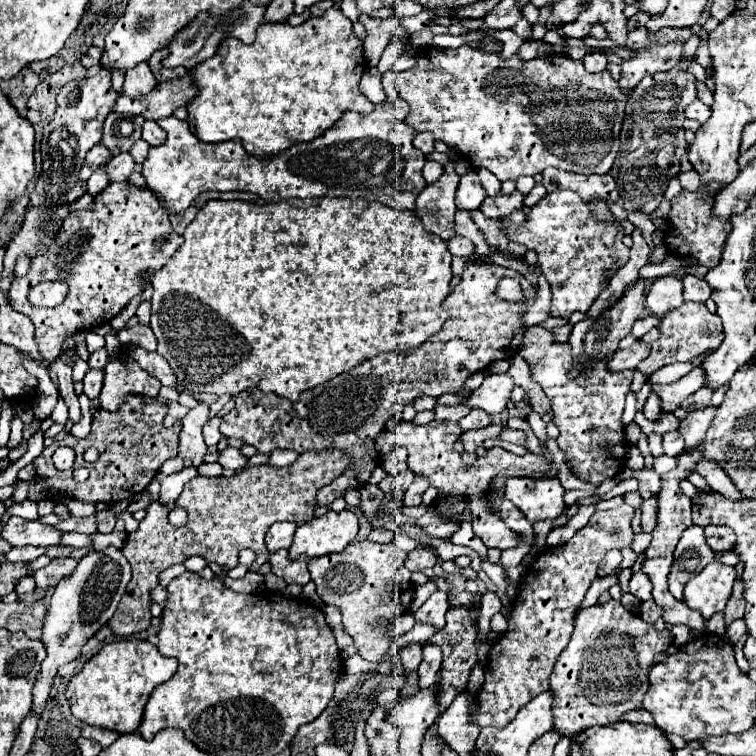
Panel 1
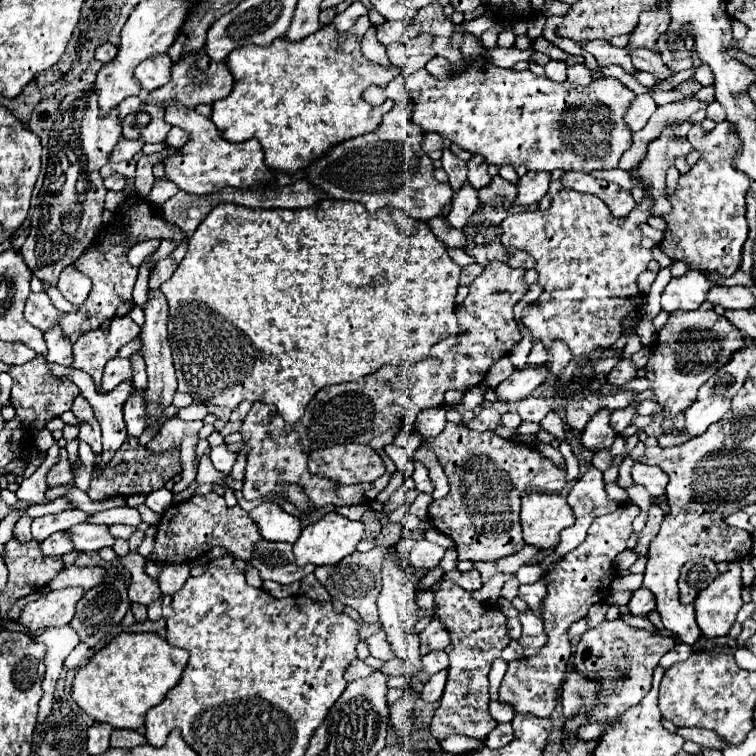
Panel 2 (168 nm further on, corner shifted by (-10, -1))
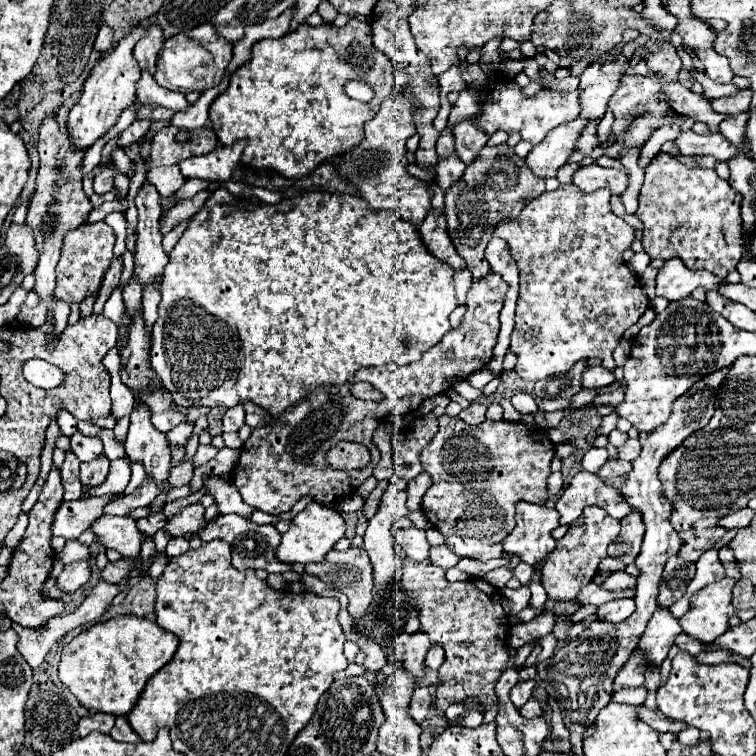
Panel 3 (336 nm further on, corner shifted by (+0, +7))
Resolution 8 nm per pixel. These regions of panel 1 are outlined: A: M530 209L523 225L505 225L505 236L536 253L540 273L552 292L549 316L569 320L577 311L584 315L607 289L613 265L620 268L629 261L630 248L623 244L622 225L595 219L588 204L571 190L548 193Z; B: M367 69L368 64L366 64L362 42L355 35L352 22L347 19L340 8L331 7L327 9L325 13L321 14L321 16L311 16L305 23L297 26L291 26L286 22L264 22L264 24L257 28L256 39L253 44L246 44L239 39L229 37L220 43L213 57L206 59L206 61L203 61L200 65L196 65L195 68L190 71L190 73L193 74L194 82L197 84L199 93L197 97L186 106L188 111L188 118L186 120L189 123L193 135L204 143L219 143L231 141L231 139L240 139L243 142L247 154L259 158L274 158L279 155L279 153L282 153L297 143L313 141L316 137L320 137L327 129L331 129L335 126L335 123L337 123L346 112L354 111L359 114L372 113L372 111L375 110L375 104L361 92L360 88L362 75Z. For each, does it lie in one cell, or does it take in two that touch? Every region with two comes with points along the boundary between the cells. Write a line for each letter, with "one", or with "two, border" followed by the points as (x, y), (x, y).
A: one
B: one

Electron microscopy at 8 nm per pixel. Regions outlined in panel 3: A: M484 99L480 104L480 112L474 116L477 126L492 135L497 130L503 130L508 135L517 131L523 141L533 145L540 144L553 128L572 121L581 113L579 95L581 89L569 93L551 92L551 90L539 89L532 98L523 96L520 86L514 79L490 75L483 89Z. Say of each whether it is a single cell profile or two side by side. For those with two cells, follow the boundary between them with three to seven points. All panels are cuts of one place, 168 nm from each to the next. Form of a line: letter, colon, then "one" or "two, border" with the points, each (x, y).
A: one

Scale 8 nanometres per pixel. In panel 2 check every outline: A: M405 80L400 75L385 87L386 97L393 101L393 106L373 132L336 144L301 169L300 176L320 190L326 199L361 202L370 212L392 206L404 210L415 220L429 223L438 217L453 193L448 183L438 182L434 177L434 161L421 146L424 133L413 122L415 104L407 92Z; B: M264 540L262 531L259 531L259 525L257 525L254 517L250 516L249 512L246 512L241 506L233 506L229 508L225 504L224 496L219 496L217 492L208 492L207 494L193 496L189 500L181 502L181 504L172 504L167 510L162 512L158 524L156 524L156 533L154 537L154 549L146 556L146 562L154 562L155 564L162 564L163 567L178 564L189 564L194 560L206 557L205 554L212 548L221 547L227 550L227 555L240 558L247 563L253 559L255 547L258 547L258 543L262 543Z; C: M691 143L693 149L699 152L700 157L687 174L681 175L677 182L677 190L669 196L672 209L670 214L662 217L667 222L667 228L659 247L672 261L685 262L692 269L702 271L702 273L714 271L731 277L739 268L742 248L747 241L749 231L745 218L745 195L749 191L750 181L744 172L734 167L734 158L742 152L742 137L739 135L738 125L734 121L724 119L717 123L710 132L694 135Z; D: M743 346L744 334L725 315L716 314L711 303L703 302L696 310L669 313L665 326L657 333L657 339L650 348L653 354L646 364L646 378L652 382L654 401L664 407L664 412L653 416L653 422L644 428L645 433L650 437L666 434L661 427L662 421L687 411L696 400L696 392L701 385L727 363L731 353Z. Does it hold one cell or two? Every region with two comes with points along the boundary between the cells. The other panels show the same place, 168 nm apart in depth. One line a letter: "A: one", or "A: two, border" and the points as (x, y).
A: one
B: one
C: one
D: one

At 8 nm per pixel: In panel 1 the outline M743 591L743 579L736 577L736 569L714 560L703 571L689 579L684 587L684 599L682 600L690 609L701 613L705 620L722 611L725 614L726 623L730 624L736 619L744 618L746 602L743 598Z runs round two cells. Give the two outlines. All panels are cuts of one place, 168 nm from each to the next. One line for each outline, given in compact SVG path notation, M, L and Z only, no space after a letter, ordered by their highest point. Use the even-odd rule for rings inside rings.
M714 560L689 579L682 600L690 609L701 613L703 619L708 620L715 613L724 612L736 578L733 566Z
M736 578L732 589L731 598L724 609L724 618L727 624L732 623L736 619L742 619L745 615L745 604L743 598L744 584L743 579Z

